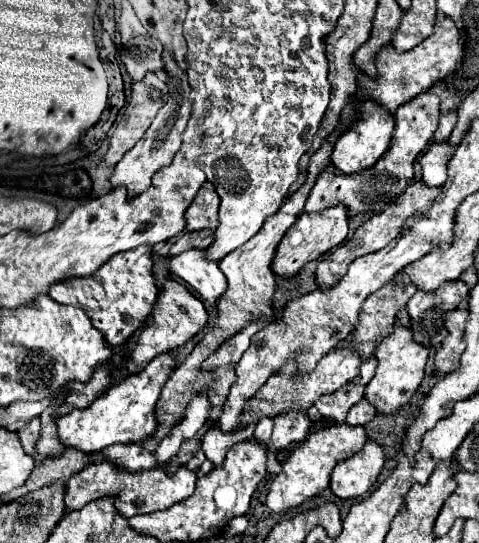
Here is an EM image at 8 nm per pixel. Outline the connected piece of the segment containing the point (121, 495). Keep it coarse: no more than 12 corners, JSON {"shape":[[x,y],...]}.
{"shape":[[113,462],[69,480],[65,506],[115,496],[127,518],[195,492],[197,470],[133,474]]}

